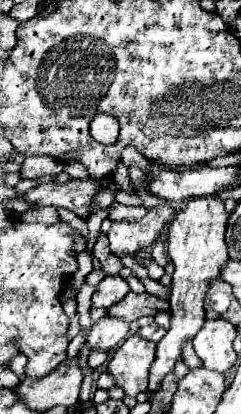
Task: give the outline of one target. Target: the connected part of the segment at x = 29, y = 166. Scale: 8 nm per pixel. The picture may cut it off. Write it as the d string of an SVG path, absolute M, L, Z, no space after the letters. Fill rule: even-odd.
M28 156L22 164L22 170L20 170L20 176L22 178L38 178L38 176L44 176L44 174L58 174L62 172L64 164L58 162L56 158L50 158L50 156Z

